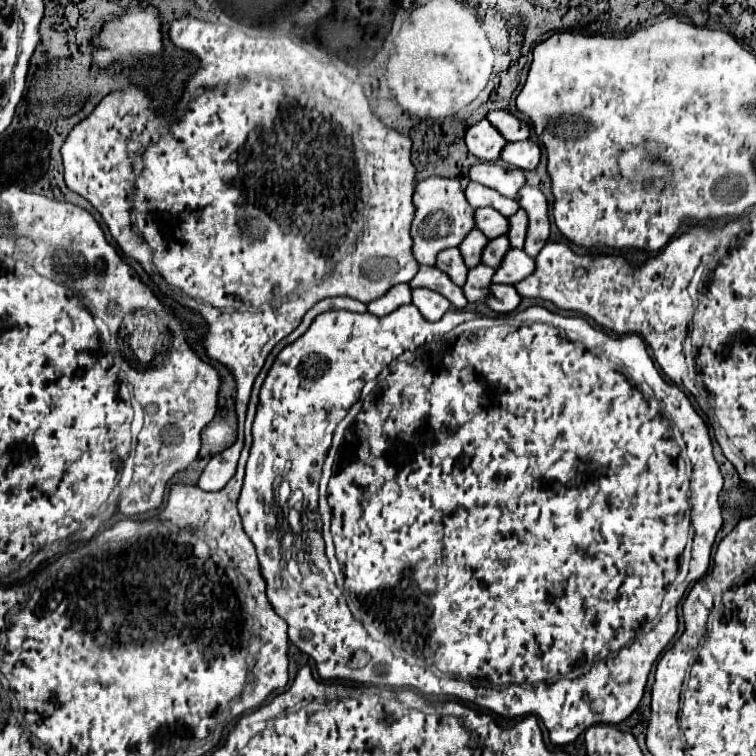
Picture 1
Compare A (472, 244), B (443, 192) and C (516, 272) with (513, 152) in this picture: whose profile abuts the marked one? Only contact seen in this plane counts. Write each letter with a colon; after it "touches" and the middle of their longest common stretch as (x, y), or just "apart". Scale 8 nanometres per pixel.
A: apart
B: apart
C: apart

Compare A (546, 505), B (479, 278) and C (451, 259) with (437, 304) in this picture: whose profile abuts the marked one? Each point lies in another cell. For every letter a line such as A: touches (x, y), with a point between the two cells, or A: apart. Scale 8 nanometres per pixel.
A: touches (423, 316)
B: apart
C: apart

